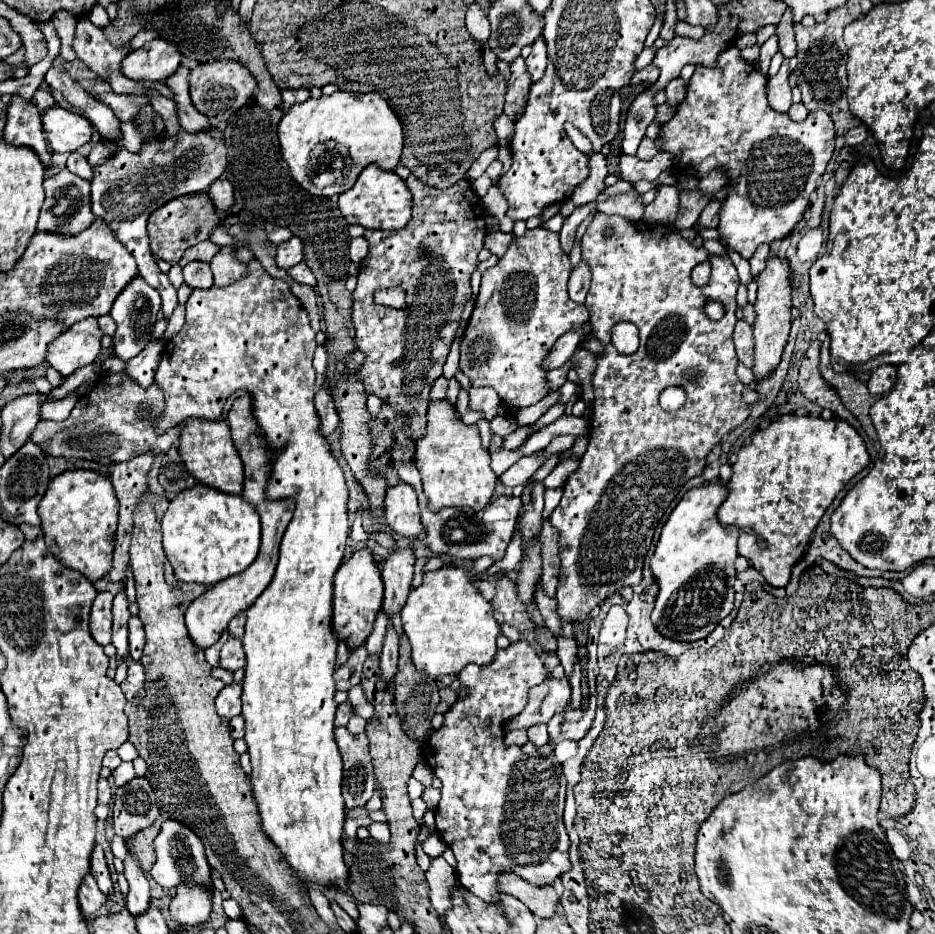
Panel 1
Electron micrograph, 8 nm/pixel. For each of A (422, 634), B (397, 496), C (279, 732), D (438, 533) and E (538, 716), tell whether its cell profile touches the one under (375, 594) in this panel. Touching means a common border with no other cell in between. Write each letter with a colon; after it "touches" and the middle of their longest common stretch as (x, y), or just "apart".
A: apart
B: apart
C: touches (331, 602)
D: apart
E: apart

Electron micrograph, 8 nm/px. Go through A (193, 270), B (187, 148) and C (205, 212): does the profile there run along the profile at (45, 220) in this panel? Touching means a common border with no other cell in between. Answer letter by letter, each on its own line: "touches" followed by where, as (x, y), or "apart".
A: apart
B: touches (90, 200)
C: apart

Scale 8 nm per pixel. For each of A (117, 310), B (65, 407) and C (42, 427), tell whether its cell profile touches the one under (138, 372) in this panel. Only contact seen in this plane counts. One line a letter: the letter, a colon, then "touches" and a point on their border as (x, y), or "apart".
A: touches (140, 351)
B: apart
C: touches (135, 380)

